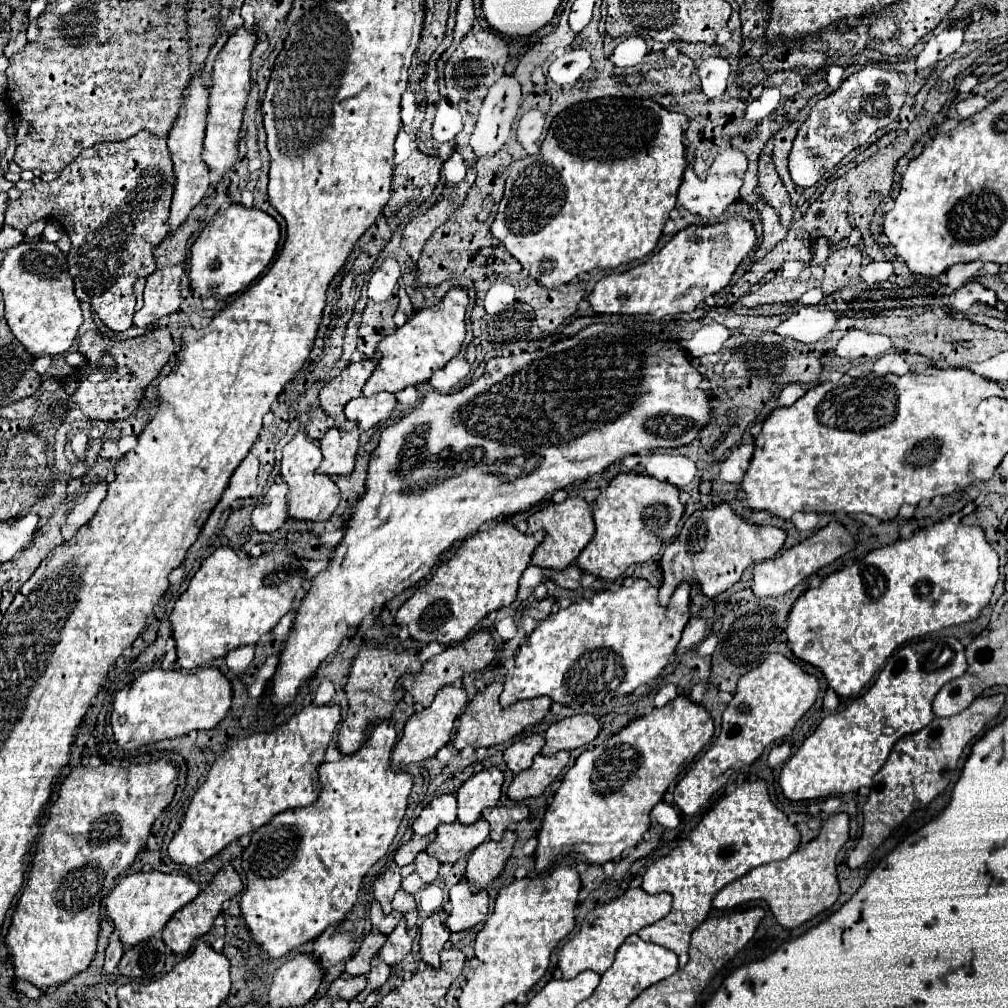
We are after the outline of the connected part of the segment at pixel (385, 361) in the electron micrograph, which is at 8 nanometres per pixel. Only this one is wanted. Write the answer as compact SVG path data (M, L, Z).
M451 287L447 295L433 307L421 309L409 317L409 321L395 333L387 335L379 343L381 359L363 387L363 395L375 395L379 391L397 393L409 385L429 381L437 369L443 369L459 351L465 341L465 311L469 305L467 291Z

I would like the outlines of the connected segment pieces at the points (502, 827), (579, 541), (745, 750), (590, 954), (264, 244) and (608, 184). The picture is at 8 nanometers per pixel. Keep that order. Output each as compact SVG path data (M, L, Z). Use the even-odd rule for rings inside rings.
M495 805L495 807L483 809L483 817L491 823L491 835L489 837L493 841L499 841L503 831L515 829L515 823L525 819L527 813L529 813L529 809L525 805L513 805L513 807Z
M567 497L563 503L551 503L549 507L533 513L527 523L529 523L527 533L539 531L539 529L545 529L545 533L547 533L545 541L535 549L535 553L531 557L531 565L549 567L549 569L569 567L579 557L579 553L591 541L591 537L595 533L591 509L589 509L587 501L581 497Z
M779 653L767 657L759 667L745 673L737 683L731 703L723 711L719 737L675 787L675 805L679 811L685 815L695 815L709 801L709 797L727 783L731 773L743 765L751 765L767 745L789 735L797 721L815 703L817 691L819 683L815 675L805 673L797 663Z
M641 887L629 889L625 895L595 907L583 919L579 933L573 939L569 939L559 953L559 969L563 971L563 979L573 979L581 971L587 971L587 969L591 969L595 973L603 973L607 967L611 967L615 951L629 935L637 933L641 927L645 927L649 923L663 919L669 911L671 911L671 895L669 893L649 895Z
M231 205L229 209L219 211L191 245L189 281L193 291L197 291L201 297L215 299L225 299L239 293L267 269L279 237L281 233L277 221L261 209Z
M601 97L597 101L581 101L579 105L559 113L549 127L549 133L539 149L539 155L531 155L521 161L513 161L509 165L505 195L501 199L497 217L491 225L491 233L507 247L507 251L523 265L523 269L529 271L531 277L535 277L541 285L549 289L569 283L577 275L587 273L591 269L611 270L619 267L621 263L631 263L635 259L647 257L657 247L657 241L663 233L663 225L669 217L669 211L675 207L675 201L677 201L677 189L681 185L681 177L685 171L685 145L683 145L683 123L685 121L687 117L683 113L667 111L653 99L639 99L639 97L623 97L623 99Z

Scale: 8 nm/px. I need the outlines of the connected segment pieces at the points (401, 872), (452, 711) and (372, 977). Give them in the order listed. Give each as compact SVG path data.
M391 865L373 885L373 893L375 899L381 903L383 913L391 913L391 899L395 895L395 891L401 887L401 881L411 875L415 871L415 865L407 865L407 867L399 867L399 865Z
M447 685L443 689L439 689L439 693L435 695L435 701L415 713L407 723L405 723L405 731L403 731L403 737L399 739L399 743L395 745L393 749L393 755L391 755L391 761L393 761L393 767L403 767L403 765L409 765L409 763L415 763L415 761L423 761L423 759L429 759L429 757L435 757L435 753L447 745L449 737L451 737L451 731L455 727L455 721L457 717L461 715L463 707L467 703L467 695L465 695L465 689L463 687L455 687L455 685Z
M375 955L375 957L371 959L371 971L367 973L367 987L365 987L355 999L357 999L357 1001L365 1001L365 997L367 997L371 991L379 989L379 987L387 981L389 973L391 973L391 967L389 967L381 957Z

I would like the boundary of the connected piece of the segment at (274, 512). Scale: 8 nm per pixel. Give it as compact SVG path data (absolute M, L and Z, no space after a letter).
M281 479L273 481L267 495L253 509L251 523L257 531L271 533L283 525L283 521L287 519L287 493L289 493L289 487L285 481Z

